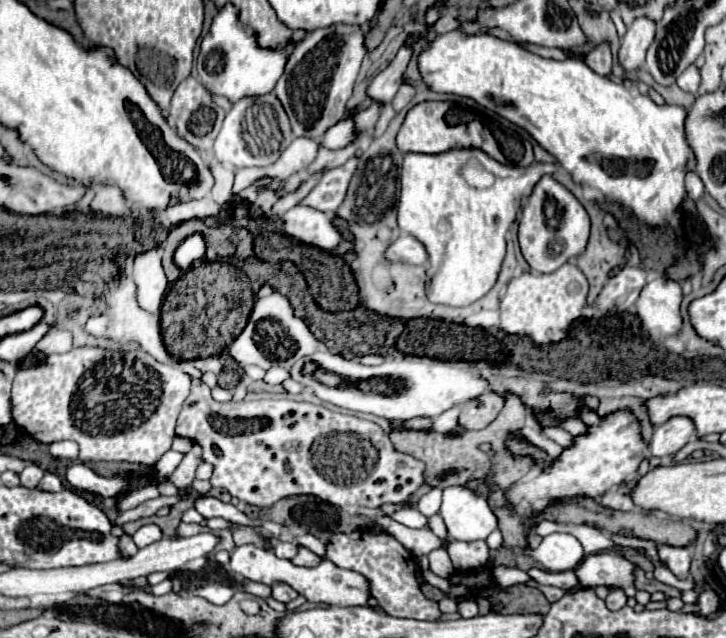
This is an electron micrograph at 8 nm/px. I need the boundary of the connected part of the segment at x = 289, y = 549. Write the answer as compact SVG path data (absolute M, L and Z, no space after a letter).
M276 542L274 544L274 554L278 558L288 558L292 560L294 554L298 554L298 544L296 542Z

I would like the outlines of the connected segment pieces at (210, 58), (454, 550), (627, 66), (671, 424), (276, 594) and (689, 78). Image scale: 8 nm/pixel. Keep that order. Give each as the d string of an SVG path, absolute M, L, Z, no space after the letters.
M226 4L214 18L210 32L204 36L198 54L198 76L206 90L238 102L244 96L262 96L274 90L278 78L286 66L286 52L282 48L270 50L260 48L256 38L238 22L238 12L234 6Z
M484 540L476 542L450 542L448 554L456 570L480 568L488 562L488 546Z
M636 18L620 40L618 62L626 72L634 72L644 64L646 50L654 40L654 22L648 18Z
M674 416L666 420L662 426L654 430L654 436L650 440L652 456L676 454L684 444L688 444L692 432L696 432L696 426L686 416Z
M274 584L272 586L272 598L276 598L278 602L290 602L298 596L298 592L286 584Z
M688 66L684 70L684 74L678 78L678 86L690 94L696 94L698 92L698 86L700 86L700 72L696 66Z

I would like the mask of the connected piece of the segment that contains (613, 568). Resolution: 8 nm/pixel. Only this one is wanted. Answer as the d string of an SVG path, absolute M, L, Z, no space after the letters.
M598 552L592 556L586 556L582 564L576 568L580 586L592 588L592 586L606 586L606 588L624 588L626 596L634 596L634 566L612 552Z

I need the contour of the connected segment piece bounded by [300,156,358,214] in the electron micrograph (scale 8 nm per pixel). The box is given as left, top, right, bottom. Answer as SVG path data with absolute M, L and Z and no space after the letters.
M352 156L342 166L326 170L322 180L318 182L318 186L300 204L334 214L346 196L348 182L356 170L356 162L358 162L358 158Z

